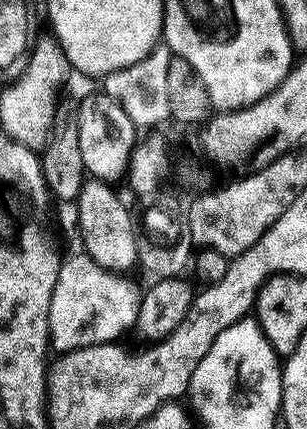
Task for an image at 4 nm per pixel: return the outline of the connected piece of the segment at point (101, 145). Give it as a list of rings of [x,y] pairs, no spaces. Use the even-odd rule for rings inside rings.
[[[102,93],[85,96],[78,100],[77,106],[77,134],[84,172],[95,181],[112,181],[122,174],[124,176],[137,142],[137,128],[133,121],[129,121],[129,113],[125,113],[113,97]]]

